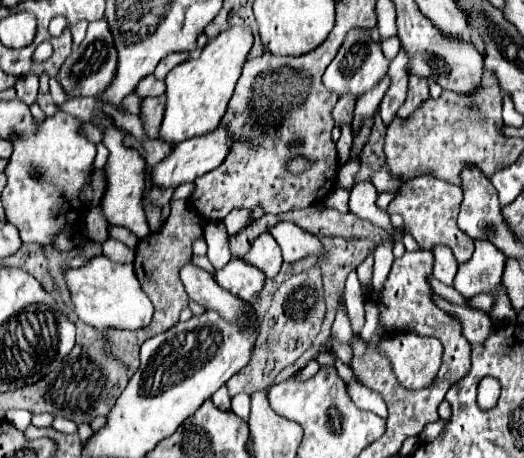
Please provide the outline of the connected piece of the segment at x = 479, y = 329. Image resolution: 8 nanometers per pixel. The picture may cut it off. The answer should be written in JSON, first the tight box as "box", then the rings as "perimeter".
{"box":[431,294,493,344],"perimeter":[[[431,294],[431,298],[433,298],[435,306],[441,308],[445,314],[459,318],[461,332],[467,336],[467,340],[471,340],[471,344],[481,344],[491,334],[493,322],[491,322],[491,318],[487,314],[477,312],[477,310],[469,310],[469,308],[463,308],[463,306],[457,306],[457,304],[451,304],[451,302],[443,300],[437,294]]]}

